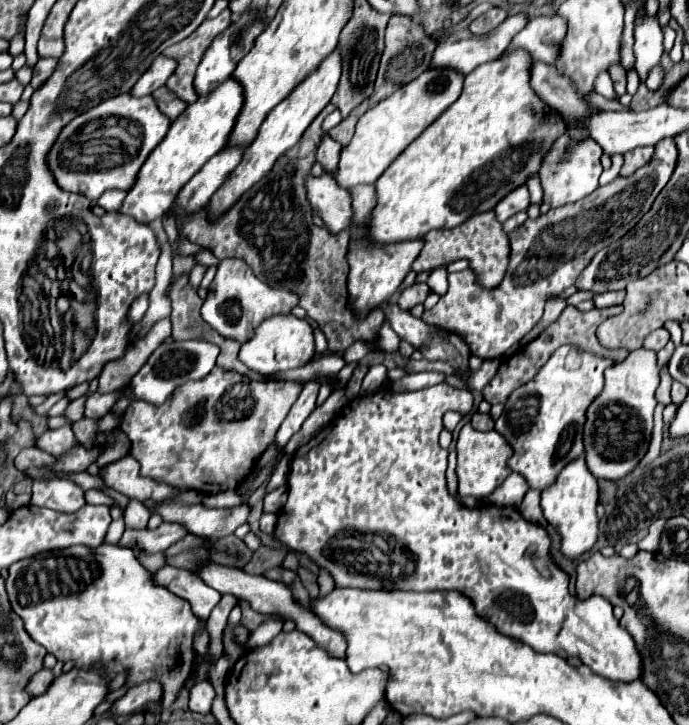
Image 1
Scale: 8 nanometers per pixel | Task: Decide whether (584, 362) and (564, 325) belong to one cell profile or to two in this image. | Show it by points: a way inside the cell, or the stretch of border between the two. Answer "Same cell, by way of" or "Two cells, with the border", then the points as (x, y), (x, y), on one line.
Two cells, with the border (511, 394), (518, 387), (531, 381), (548, 362), (548, 359), (564, 345), (576, 346), (586, 353), (605, 357), (613, 362)

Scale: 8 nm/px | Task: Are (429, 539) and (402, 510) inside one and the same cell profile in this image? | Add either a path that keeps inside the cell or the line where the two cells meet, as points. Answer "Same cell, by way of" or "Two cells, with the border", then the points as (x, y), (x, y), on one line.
Same cell, by way of (422, 522)

